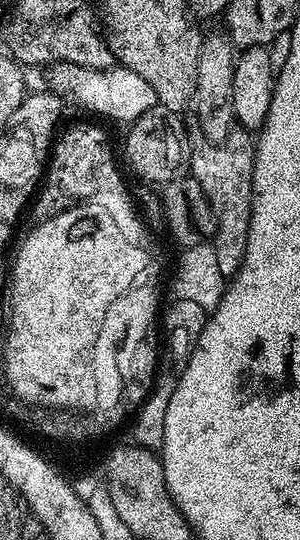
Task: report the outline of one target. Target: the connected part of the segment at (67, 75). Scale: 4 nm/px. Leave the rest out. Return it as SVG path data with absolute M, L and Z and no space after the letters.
M74 63L54 64L48 70L50 88L66 100L74 99L81 107L86 107L93 115L102 115L105 119L114 119L117 123L132 125L143 113L158 106L159 100L155 89L139 77L139 73L131 73L131 69L114 65L105 71L91 69Z

